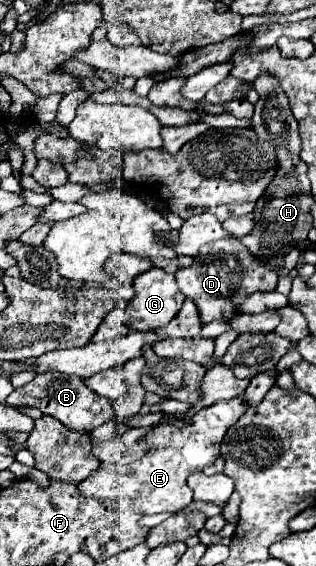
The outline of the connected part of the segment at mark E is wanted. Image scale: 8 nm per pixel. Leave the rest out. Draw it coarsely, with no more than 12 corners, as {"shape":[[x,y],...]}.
{"shape":[[242,397],[158,423],[130,465],[100,467],[78,489],[132,499],[142,515],[192,503],[188,475],[218,459]]}

